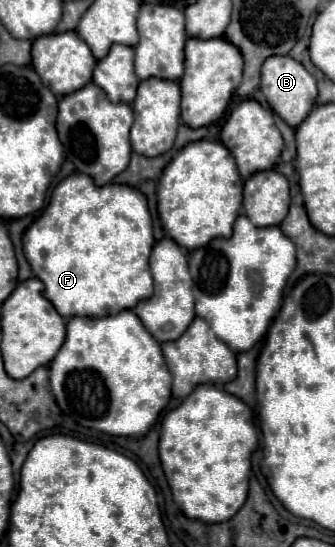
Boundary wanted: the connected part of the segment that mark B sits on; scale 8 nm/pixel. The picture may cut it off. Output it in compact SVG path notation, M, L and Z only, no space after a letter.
M274 55L266 59L266 63L262 65L260 91L266 97L268 105L294 129L298 127L298 123L302 123L302 119L306 119L316 103L316 79L304 69L302 63L298 63L290 55Z

